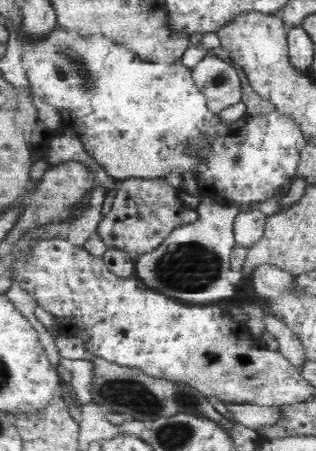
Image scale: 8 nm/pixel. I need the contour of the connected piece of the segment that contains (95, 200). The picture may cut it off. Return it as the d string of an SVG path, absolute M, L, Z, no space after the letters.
M95 185L94 190L86 199L84 211L74 220L70 221L67 240L75 246L83 246L86 240L96 233L99 223L102 221L103 203L109 191L104 186Z

